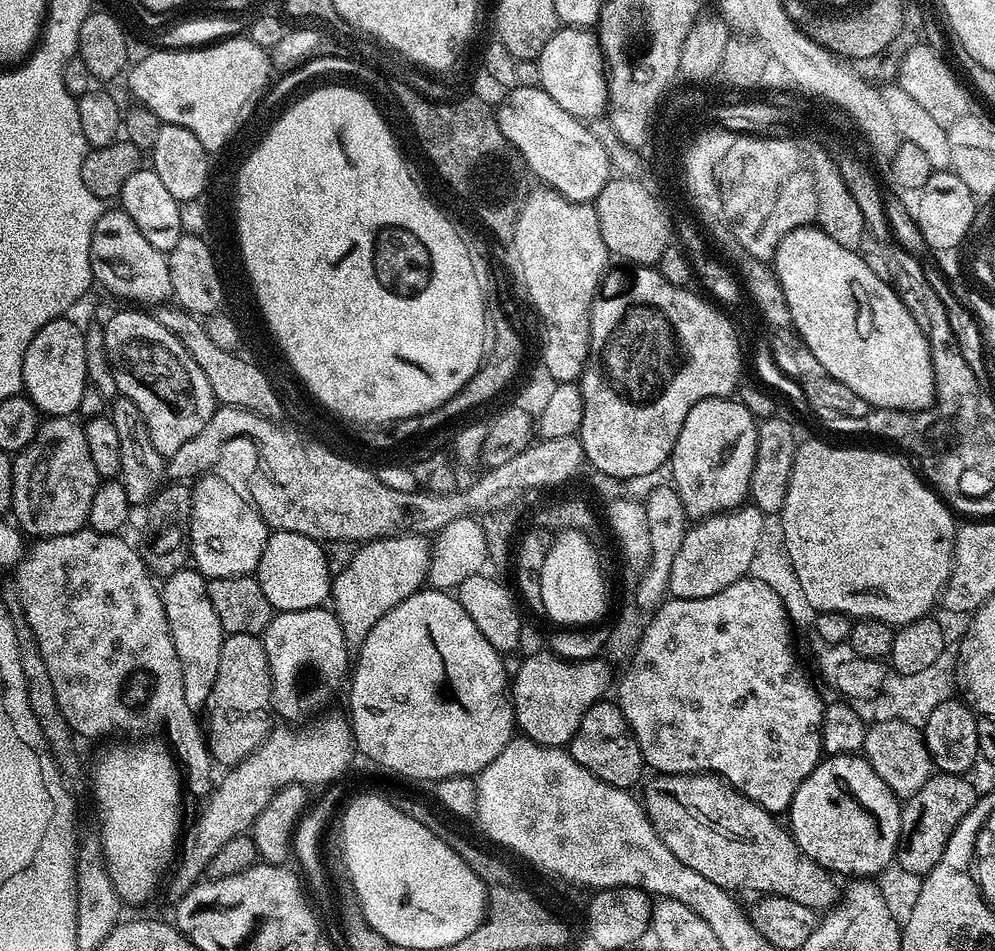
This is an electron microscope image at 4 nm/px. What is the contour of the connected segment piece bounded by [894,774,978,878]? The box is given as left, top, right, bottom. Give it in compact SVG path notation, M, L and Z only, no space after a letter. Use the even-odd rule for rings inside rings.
M934 774L903 805L900 813L900 841L896 847L895 863L902 870L921 878L942 858L942 850L946 850L946 842L950 842L950 834L966 818L966 814L974 807L978 792L972 789L972 784L964 776L946 776Z

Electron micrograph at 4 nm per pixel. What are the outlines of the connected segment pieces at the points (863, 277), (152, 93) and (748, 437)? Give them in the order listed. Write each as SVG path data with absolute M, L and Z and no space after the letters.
M796 228L784 233L776 247L774 271L784 292L797 336L824 368L873 409L896 408L909 414L932 407L936 399L932 359L918 322L888 282L876 275L859 251L842 246L820 228Z
M229 38L211 46L187 50L159 51L142 57L137 64L135 61L127 73L128 88L136 99L135 103L148 108L163 123L177 124L190 130L190 134L194 134L194 138L198 138L198 142L202 142L209 153L216 154L219 148L231 142L232 135L251 118L252 111L259 106L268 88L268 75L274 72L269 53L249 38Z
M723 396L698 402L692 407L690 414L686 414L686 422L678 434L678 442L674 442L670 457L670 480L689 517L705 518L716 513L726 513L741 507L749 499L750 474L754 470L756 457L757 423L757 417L750 410L746 410L746 406L739 399Z

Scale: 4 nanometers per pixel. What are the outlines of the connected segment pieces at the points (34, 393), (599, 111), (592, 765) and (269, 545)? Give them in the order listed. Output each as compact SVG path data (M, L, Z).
M72 318L46 322L46 326L34 334L30 346L26 346L26 358L22 362L23 391L34 407L48 418L79 413L82 394L89 387L84 332L68 319Z
M557 28L555 34L542 46L540 87L566 114L585 122L603 117L608 106L608 77L604 51L595 31L587 28Z
M601 702L586 710L572 739L570 751L574 762L578 762L586 770L590 770L590 774L615 788L635 789L640 775L646 772L638 742L622 714L620 705L615 702Z
M273 531L269 535L254 575L262 586L262 594L266 594L266 602L270 602L276 612L319 608L332 591L333 573L328 571L321 541L293 532Z

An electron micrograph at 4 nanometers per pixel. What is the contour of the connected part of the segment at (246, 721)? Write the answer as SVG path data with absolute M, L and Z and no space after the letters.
M225 635L222 642L222 658L218 658L218 678L214 678L214 690L210 690L208 699L207 716L208 750L217 765L241 764L272 731L272 675L264 642L260 636Z

